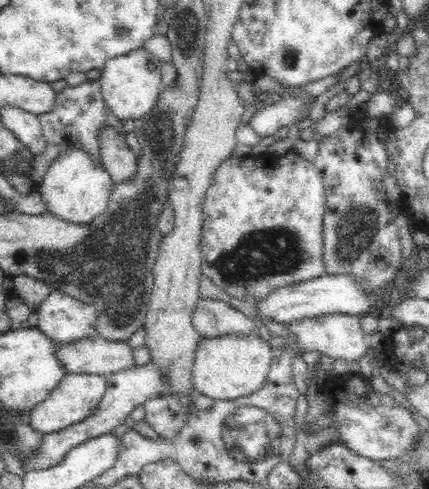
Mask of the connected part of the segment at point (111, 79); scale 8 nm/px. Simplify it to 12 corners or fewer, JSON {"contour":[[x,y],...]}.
{"contour":[[144,47],[109,58],[106,107],[136,120],[161,93],[161,65]]}

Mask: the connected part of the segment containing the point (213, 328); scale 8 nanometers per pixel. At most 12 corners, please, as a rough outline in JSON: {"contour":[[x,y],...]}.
{"contour":[[203,299],[192,312],[202,338],[246,334],[258,325],[218,299]]}

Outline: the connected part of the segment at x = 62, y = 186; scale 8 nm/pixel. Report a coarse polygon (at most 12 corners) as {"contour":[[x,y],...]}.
{"contour":[[83,150],[51,162],[38,194],[45,212],[89,225],[115,182]]}

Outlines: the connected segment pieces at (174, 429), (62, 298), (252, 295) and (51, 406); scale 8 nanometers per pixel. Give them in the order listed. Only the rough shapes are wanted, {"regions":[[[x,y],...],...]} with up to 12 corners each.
{"regions":[[[192,395],[151,396],[141,404],[144,420],[159,437],[174,440]],[[52,289],[38,331],[55,343],[96,334],[95,309]],[[259,149],[215,169],[201,274],[262,298],[323,274],[314,163]],[[67,374],[28,413],[48,435],[82,422],[106,390],[106,378]]]}

